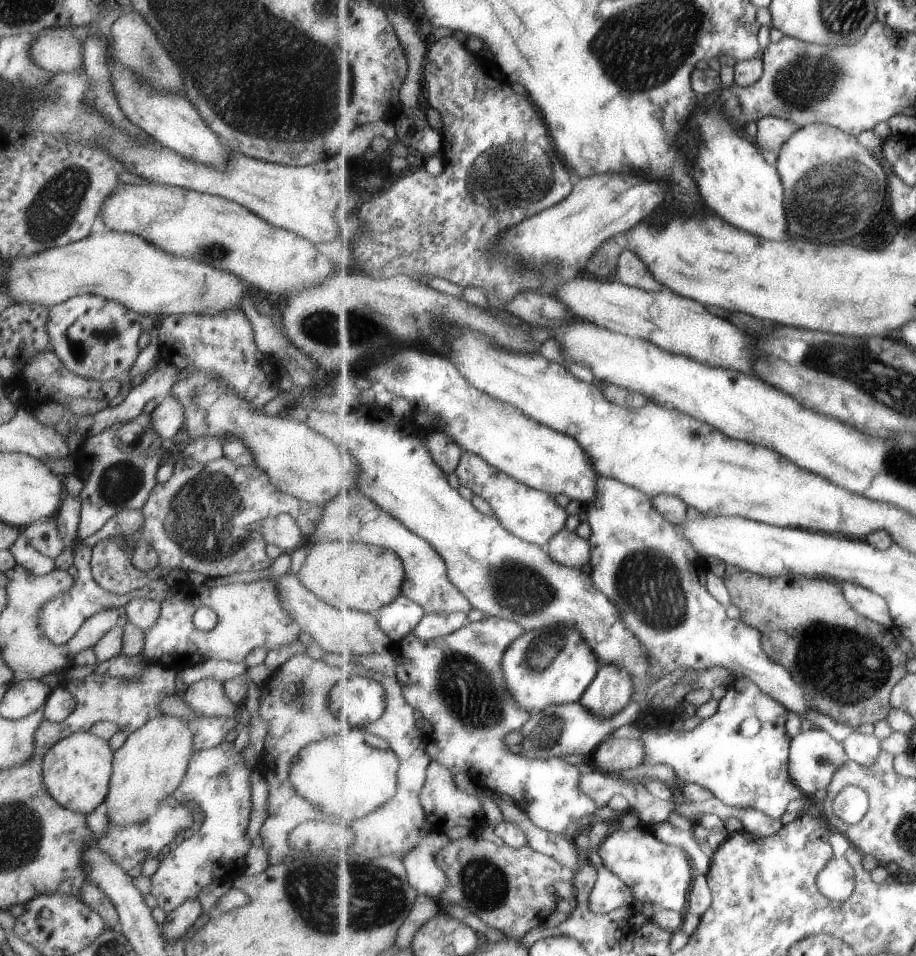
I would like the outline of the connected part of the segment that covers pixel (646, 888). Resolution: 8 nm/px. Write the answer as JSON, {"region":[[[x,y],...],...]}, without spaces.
{"region":[[[640,822],[630,830],[616,830],[601,843],[598,850],[605,865],[632,888],[636,900],[676,912],[688,909],[697,875],[696,867],[684,849],[662,842],[647,824]]]}

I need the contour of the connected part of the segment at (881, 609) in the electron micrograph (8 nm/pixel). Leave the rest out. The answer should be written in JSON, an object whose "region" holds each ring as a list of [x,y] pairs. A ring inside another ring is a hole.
{"region":[[[854,582],[844,583],[844,594],[862,616],[866,616],[890,630],[897,631],[890,603],[884,596],[864,588],[861,584],[854,584]]]}

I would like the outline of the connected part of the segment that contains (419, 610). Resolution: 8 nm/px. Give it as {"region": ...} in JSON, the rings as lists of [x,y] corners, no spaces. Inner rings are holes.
{"region":[[[402,595],[392,604],[381,608],[376,616],[384,632],[388,633],[394,643],[398,643],[413,634],[426,614],[426,608],[422,604]]]}

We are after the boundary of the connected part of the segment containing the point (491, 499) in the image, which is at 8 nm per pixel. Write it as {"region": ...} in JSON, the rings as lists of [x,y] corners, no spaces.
{"region":[[[465,451],[456,473],[462,485],[466,485],[485,498],[494,508],[495,514],[504,522],[504,526],[524,540],[546,547],[556,534],[560,534],[568,526],[570,514],[566,512],[566,508],[556,504],[554,496],[546,491],[529,487],[507,472],[500,471],[483,456]]]}

